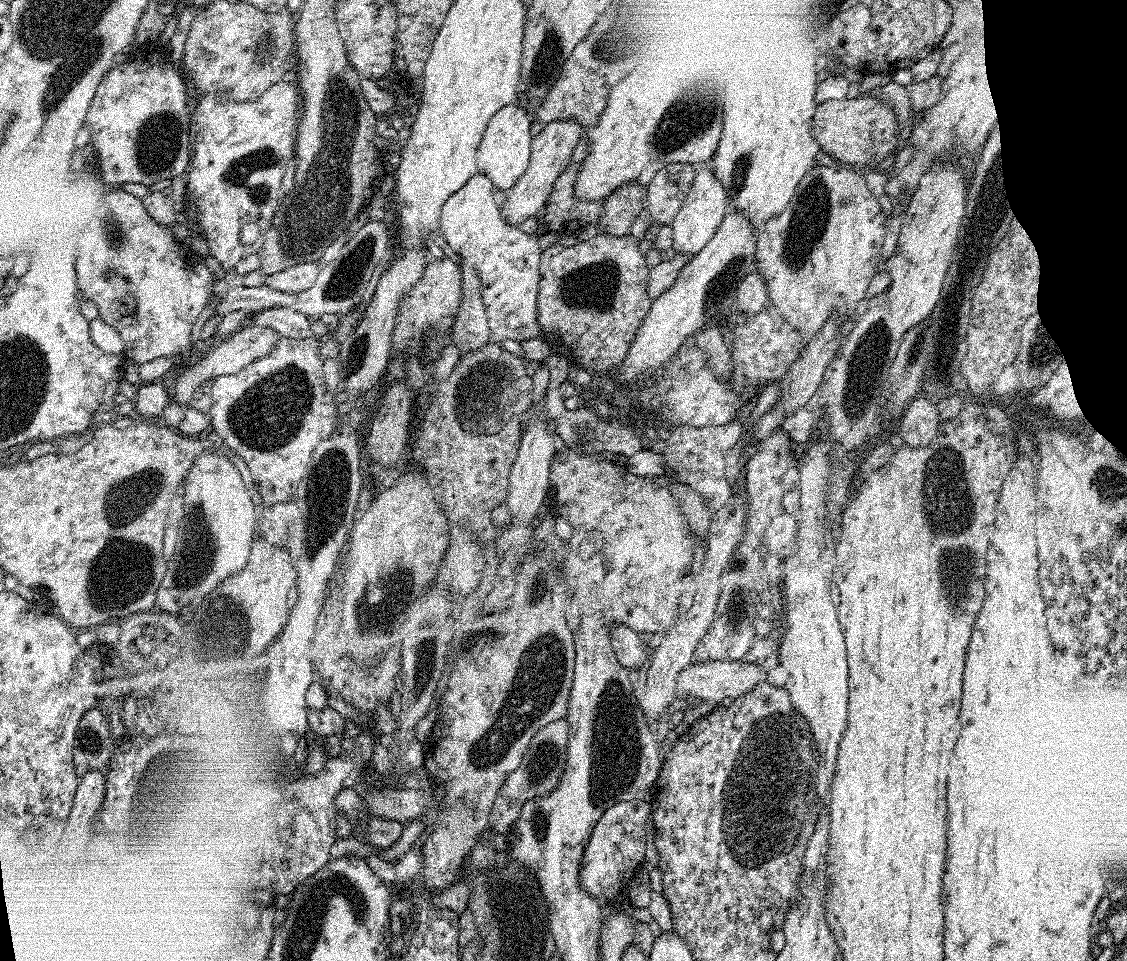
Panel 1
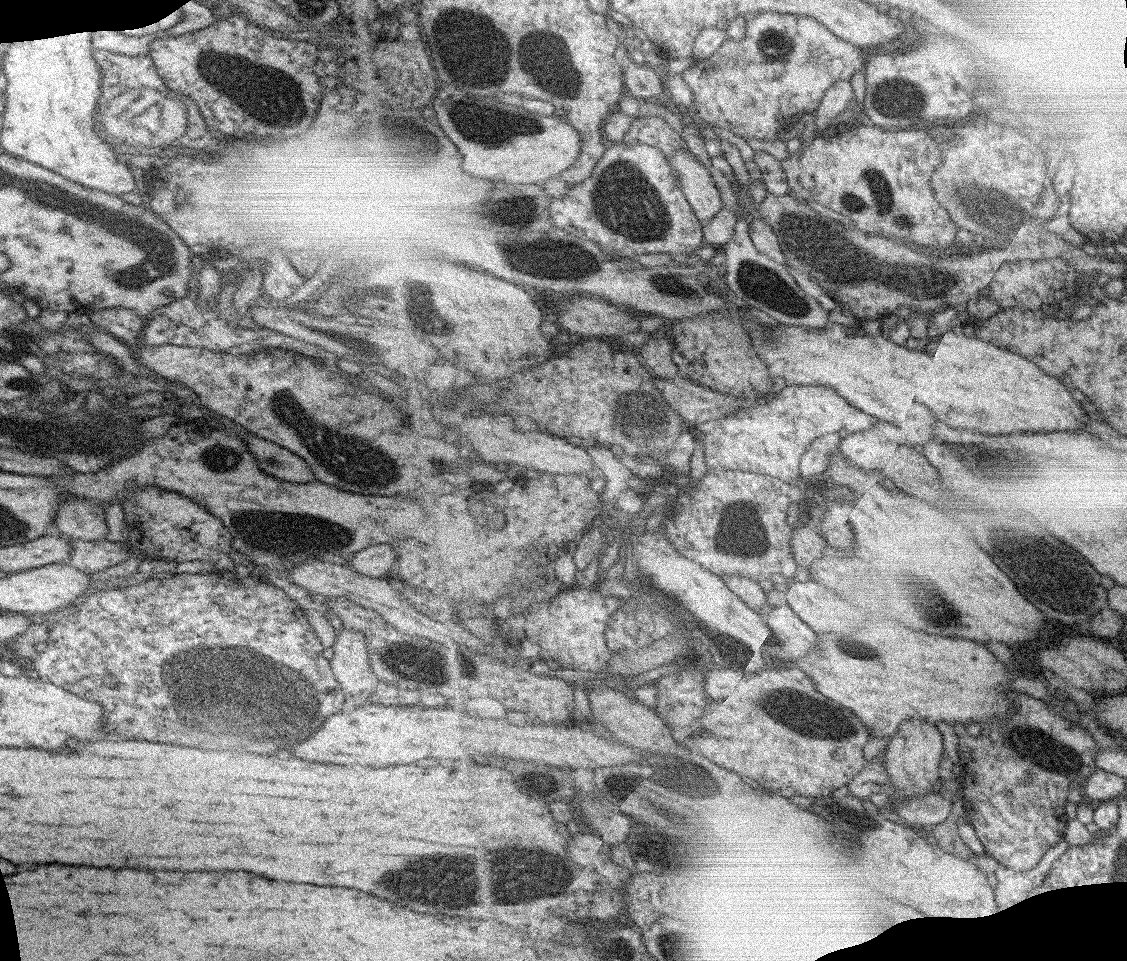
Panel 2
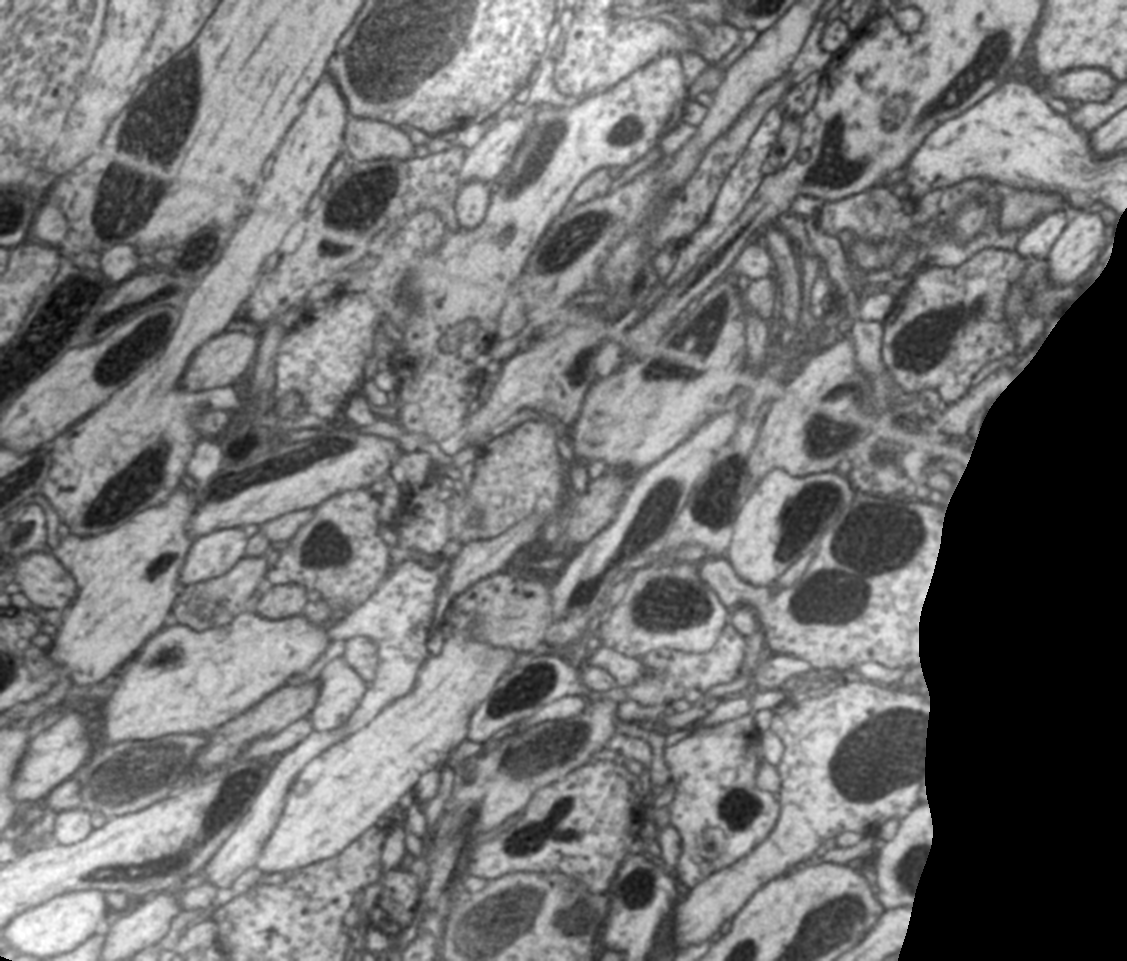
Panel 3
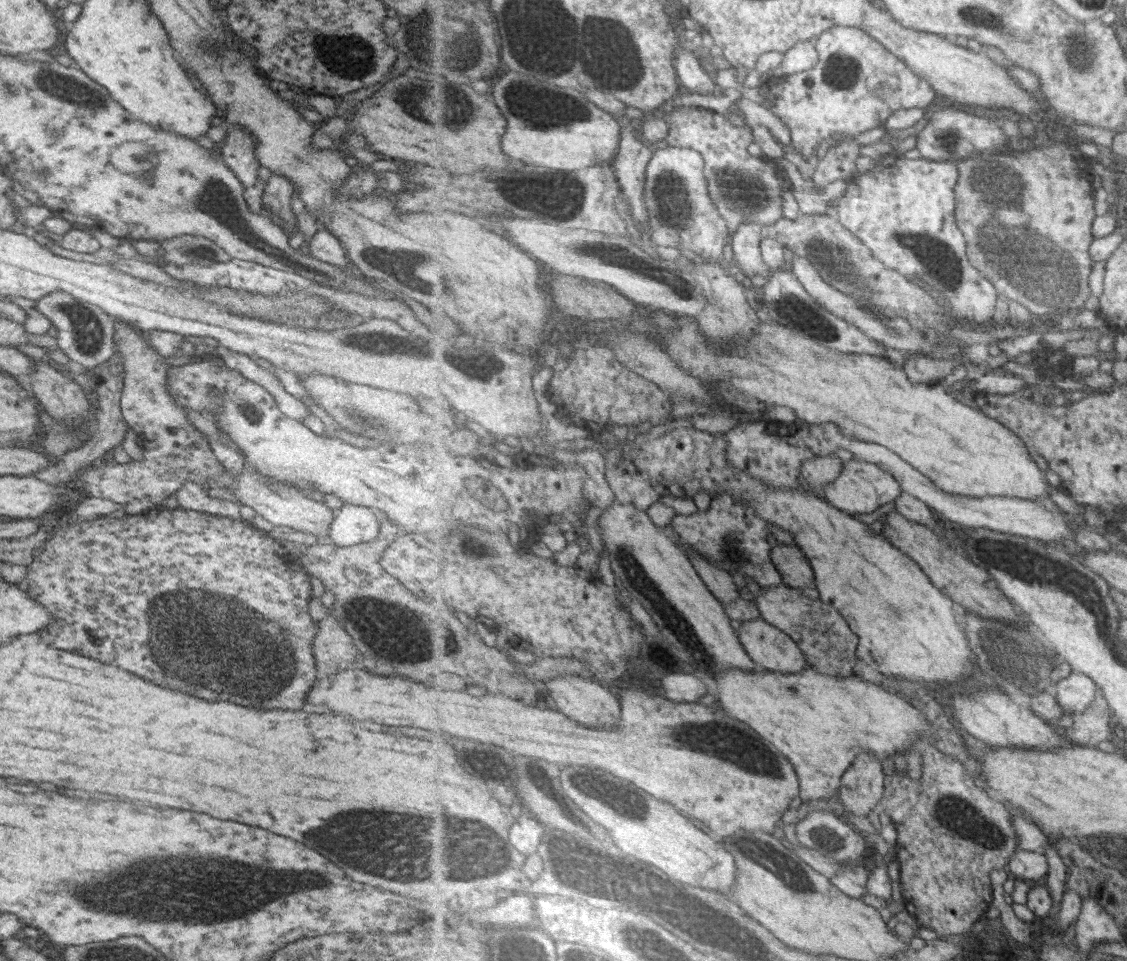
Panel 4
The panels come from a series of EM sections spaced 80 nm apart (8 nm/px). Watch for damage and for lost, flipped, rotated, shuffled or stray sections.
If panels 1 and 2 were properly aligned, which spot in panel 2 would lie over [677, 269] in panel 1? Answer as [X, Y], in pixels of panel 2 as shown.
[763, 613]

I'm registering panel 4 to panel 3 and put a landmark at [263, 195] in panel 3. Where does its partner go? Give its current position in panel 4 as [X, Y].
[425, 724]

